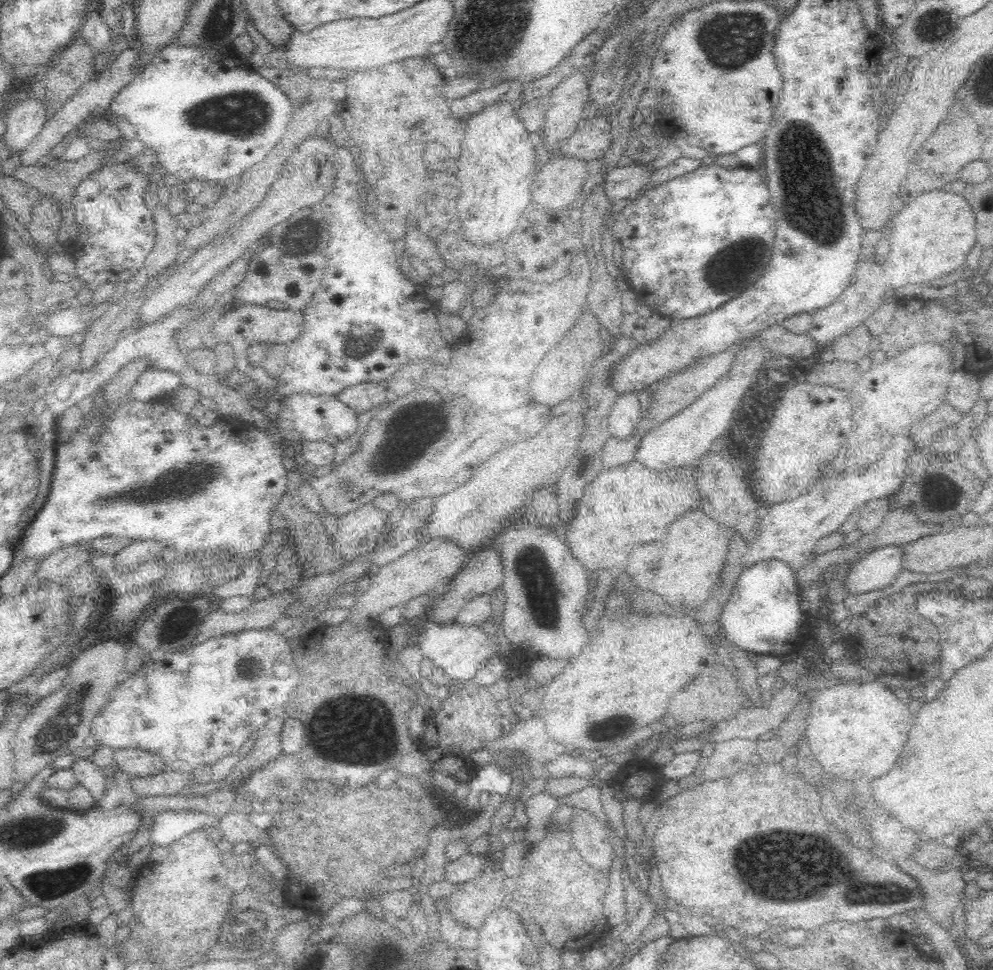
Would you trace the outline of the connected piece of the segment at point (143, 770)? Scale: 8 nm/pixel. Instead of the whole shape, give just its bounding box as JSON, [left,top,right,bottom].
[113,748,165,777]

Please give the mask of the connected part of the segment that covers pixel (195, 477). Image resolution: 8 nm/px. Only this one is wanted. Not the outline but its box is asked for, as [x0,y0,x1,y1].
[14,386,359,559]

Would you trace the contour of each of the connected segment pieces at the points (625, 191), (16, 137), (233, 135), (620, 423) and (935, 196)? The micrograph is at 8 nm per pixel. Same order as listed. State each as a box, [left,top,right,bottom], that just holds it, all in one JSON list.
[[602,163,652,204],[4,94,50,150],[101,42,294,183],[610,392,640,438],[884,192,977,288]]

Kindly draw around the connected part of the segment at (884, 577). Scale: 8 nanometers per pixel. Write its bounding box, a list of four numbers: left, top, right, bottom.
[844,545,904,595]

